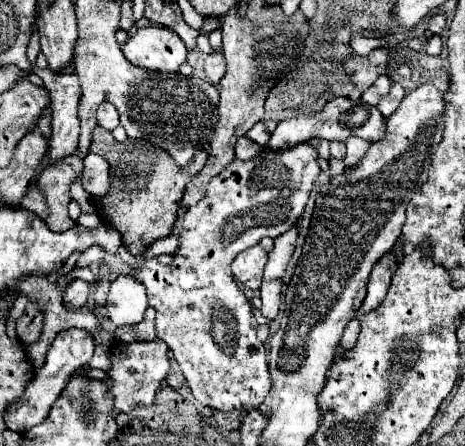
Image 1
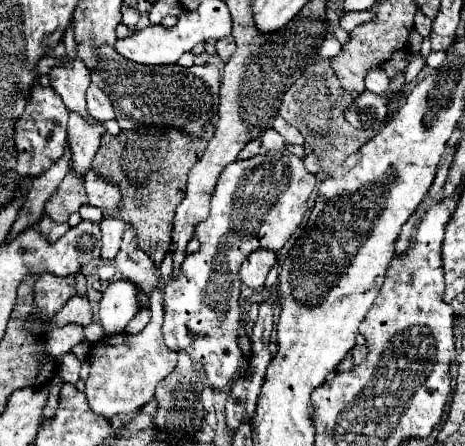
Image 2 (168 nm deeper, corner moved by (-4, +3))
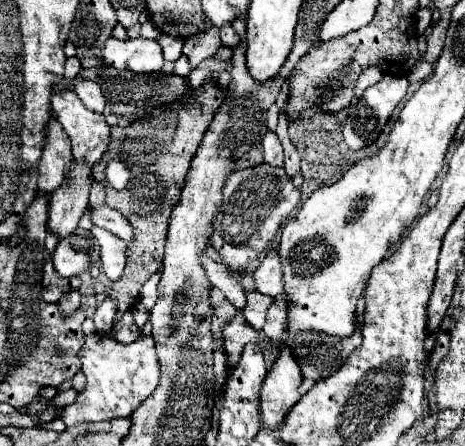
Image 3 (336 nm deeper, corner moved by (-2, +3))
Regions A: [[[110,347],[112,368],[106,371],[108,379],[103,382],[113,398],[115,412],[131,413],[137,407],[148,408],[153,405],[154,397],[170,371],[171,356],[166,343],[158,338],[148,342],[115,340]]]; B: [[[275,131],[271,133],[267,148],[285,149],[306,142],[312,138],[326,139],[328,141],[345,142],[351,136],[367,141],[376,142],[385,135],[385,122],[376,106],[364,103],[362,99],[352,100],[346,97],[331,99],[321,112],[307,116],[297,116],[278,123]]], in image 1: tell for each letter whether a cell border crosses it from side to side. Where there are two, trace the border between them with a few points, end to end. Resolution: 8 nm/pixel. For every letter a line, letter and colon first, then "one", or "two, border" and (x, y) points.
A: one
B: one

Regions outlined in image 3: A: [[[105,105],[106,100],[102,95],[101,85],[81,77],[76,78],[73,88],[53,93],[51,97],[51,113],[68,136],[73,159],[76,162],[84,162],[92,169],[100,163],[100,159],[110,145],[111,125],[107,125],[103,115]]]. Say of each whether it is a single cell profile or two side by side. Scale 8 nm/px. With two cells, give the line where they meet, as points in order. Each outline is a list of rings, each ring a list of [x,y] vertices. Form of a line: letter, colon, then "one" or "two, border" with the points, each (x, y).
A: two, border (72, 88), (72, 91), (88, 108), (102, 113)

